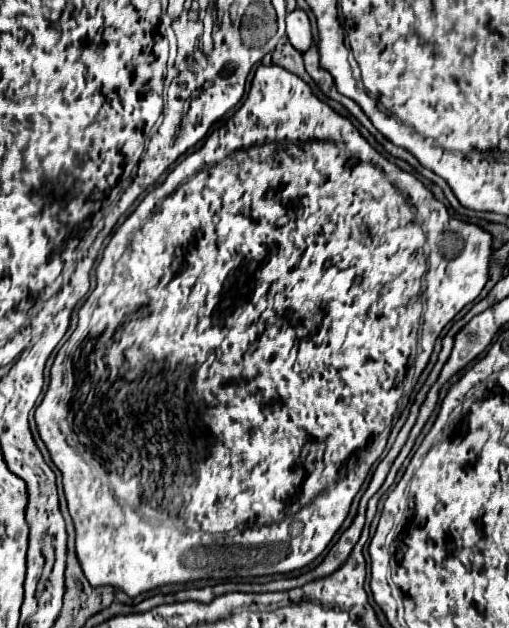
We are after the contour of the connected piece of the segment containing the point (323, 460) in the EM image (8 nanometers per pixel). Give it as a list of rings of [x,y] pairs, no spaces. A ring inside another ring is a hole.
[[[259,66],[255,70],[255,78],[251,82],[251,90],[247,94],[247,100],[241,104],[241,108],[227,120],[227,124],[223,124],[221,128],[213,130],[207,140],[203,142],[203,146],[195,152],[191,152],[185,160],[181,160],[171,174],[167,176],[167,180],[155,188],[153,192],[149,192],[143,202],[135,208],[135,212],[119,226],[119,230],[115,230],[111,242],[107,244],[101,264],[97,266],[97,286],[80,308],[78,312],[79,324],[75,328],[75,332],[71,334],[71,338],[81,338],[85,334],[85,338],[77,340],[67,340],[67,346],[63,344],[63,348],[59,348],[57,356],[51,366],[51,382],[49,382],[49,390],[45,392],[43,402],[39,404],[39,418],[37,428],[39,434],[51,454],[51,460],[55,462],[55,466],[61,470],[63,474],[63,490],[65,490],[65,498],[67,498],[67,506],[69,506],[69,514],[73,518],[75,524],[75,532],[77,532],[77,540],[75,540],[75,550],[77,550],[77,558],[81,562],[81,568],[87,576],[87,580],[93,586],[113,586],[123,590],[127,596],[135,598],[143,592],[149,592],[157,586],[165,586],[165,584],[185,584],[191,580],[201,580],[201,578],[245,578],[245,576],[269,576],[269,574],[287,574],[293,572],[297,568],[307,566],[309,562],[313,562],[331,542],[331,538],[335,536],[335,532],[341,528],[343,520],[349,514],[349,506],[355,498],[355,494],[359,492],[361,484],[365,482],[365,478],[369,473],[369,468],[373,466],[373,462],[381,456],[385,442],[389,438],[389,432],[393,428],[393,418],[397,418],[395,414],[400,415],[400,412],[405,407],[412,392],[412,386],[405,387],[405,382],[401,378],[405,377],[405,370],[409,370],[409,366],[413,368],[413,380],[421,374],[421,370],[427,366],[433,344],[437,334],[441,332],[441,328],[463,308],[467,306],[467,302],[473,302],[479,292],[483,290],[485,282],[487,282],[487,272],[489,272],[489,254],[491,254],[491,234],[485,232],[481,226],[477,224],[469,224],[457,218],[451,218],[447,208],[411,174],[403,172],[401,168],[397,168],[393,162],[389,162],[387,158],[383,158],[361,134],[359,130],[351,124],[349,118],[341,116],[339,112],[335,112],[331,106],[327,106],[323,100],[319,100],[313,92],[311,86],[301,80],[299,76],[291,74],[289,70],[277,68],[277,66]],[[425,278],[425,294],[427,294],[427,312],[423,316],[423,324],[421,324],[421,312],[423,312],[423,298],[421,298],[421,282]],[[113,370],[117,370],[117,374],[121,374],[121,378],[125,378],[125,386],[129,386],[129,390],[125,390],[125,394],[109,394],[109,386],[105,386],[105,372],[113,374]]]

